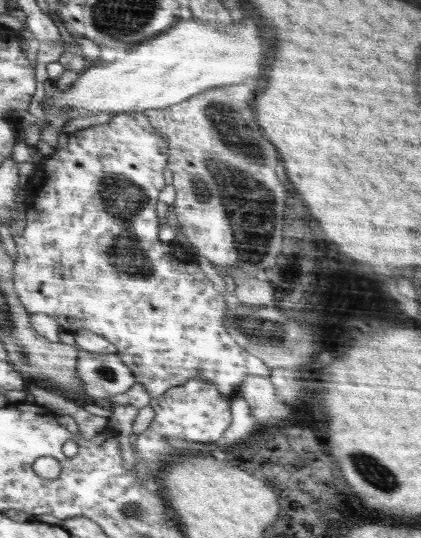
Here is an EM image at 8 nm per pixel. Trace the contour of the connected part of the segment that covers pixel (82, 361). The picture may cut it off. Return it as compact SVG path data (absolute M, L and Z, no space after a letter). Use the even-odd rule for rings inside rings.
M83 348L79 349L77 362L77 377L83 387L83 392L77 397L73 390L61 388L53 380L37 380L35 384L55 391L67 399L77 402L88 401L89 398L109 398L124 393L135 383L135 376L131 370L119 359L119 354L89 354Z

